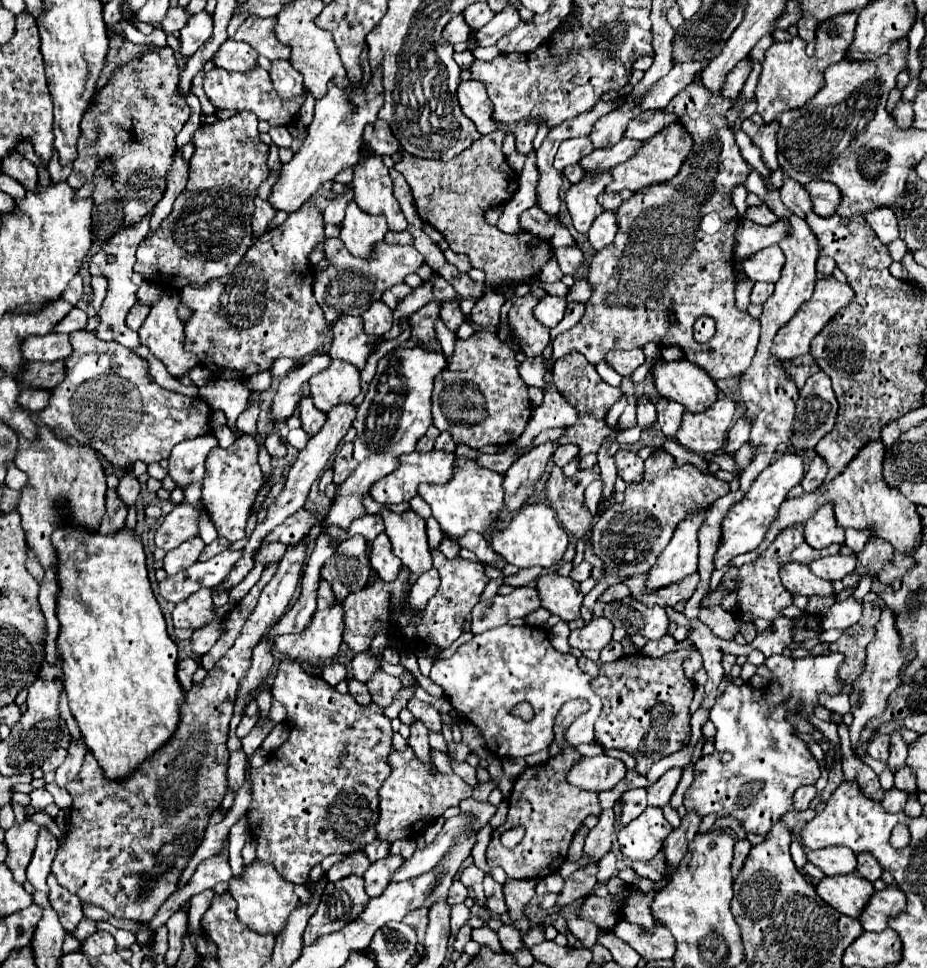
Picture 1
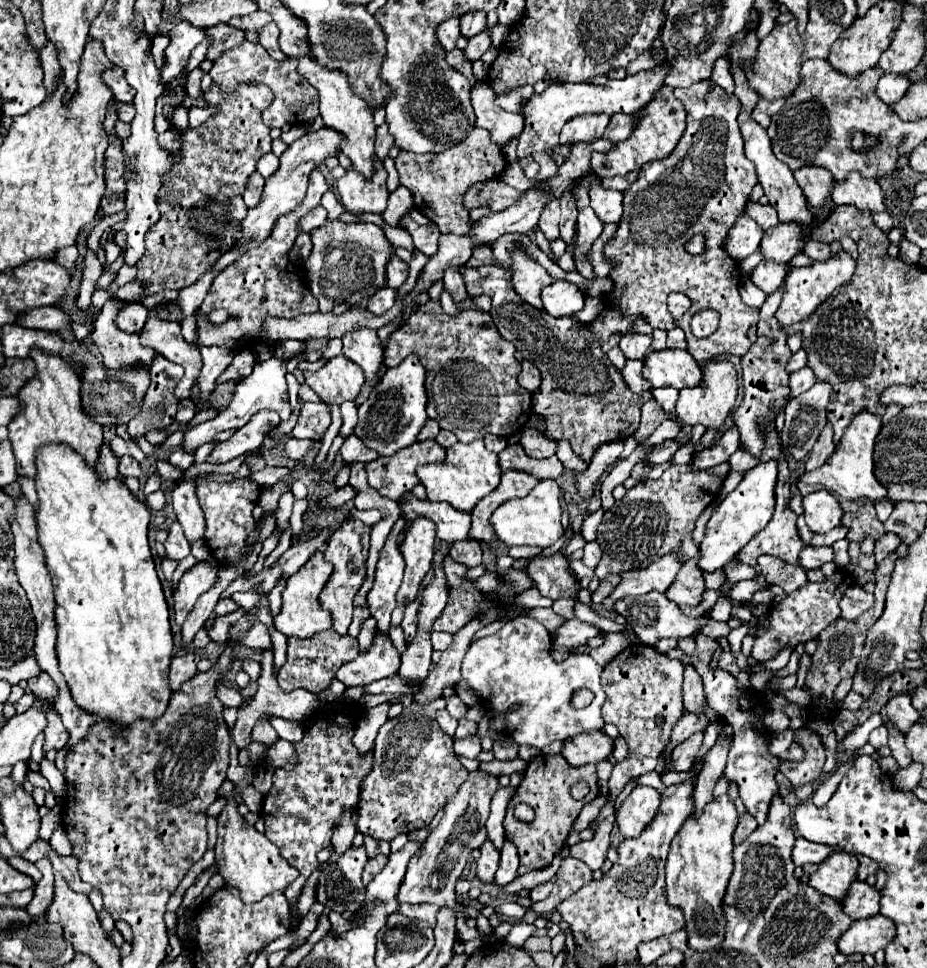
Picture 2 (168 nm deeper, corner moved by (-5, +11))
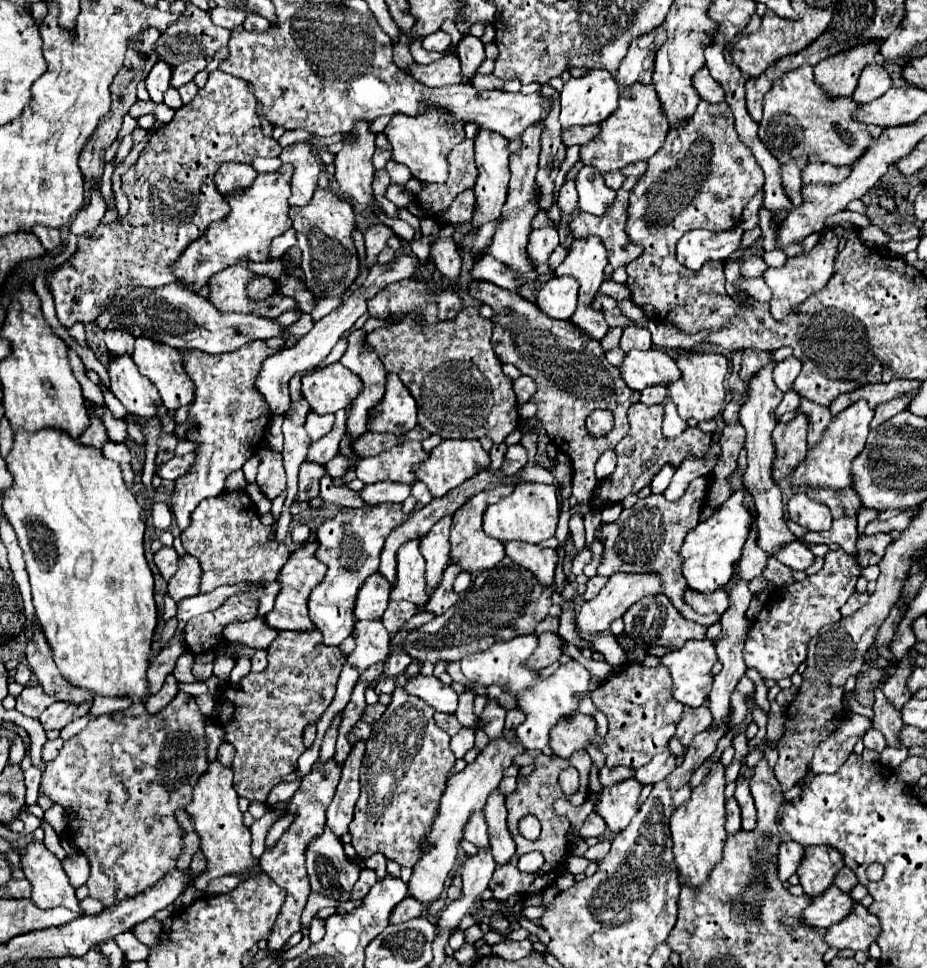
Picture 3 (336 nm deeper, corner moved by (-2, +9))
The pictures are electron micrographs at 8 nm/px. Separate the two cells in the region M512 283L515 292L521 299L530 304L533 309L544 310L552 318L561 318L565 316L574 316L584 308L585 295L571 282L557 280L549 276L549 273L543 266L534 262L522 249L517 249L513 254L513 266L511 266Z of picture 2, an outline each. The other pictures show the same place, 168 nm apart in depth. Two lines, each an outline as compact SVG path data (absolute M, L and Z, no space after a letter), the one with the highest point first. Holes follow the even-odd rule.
M517 249L513 254L513 266L510 270L515 292L533 309L544 310L540 295L542 289L551 284L554 278L522 249Z
M557 280L542 289L544 311L552 318L574 316L584 308L585 295L571 282Z

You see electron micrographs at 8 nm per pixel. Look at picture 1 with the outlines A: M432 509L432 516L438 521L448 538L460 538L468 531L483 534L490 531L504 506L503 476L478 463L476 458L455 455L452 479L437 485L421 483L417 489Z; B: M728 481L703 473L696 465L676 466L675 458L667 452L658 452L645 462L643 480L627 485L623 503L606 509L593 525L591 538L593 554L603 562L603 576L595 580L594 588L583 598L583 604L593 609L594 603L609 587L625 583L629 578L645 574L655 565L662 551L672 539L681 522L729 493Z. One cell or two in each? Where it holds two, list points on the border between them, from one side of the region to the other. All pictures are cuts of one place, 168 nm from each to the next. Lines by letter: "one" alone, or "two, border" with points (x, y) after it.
A: one
B: one

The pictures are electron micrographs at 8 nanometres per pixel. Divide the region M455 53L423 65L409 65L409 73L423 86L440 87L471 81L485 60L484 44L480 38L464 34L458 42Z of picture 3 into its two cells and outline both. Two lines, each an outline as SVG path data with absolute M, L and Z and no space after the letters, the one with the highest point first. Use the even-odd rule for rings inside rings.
M464 34L457 45L455 54L460 60L462 79L463 81L471 81L485 60L484 44L480 38Z
M455 53L443 55L428 65L413 63L409 65L409 73L414 80L429 87L449 86L463 81L460 60Z

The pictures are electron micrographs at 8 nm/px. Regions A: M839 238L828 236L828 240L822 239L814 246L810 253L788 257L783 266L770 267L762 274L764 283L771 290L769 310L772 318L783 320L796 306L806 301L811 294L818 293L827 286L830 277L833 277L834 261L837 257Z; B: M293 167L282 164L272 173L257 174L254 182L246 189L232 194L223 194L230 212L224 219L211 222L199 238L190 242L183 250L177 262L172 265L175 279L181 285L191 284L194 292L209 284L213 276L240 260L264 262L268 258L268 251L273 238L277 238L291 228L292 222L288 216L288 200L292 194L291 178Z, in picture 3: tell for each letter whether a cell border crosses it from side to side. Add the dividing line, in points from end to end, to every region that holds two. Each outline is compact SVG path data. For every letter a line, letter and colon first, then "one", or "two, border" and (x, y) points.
A: one
B: one

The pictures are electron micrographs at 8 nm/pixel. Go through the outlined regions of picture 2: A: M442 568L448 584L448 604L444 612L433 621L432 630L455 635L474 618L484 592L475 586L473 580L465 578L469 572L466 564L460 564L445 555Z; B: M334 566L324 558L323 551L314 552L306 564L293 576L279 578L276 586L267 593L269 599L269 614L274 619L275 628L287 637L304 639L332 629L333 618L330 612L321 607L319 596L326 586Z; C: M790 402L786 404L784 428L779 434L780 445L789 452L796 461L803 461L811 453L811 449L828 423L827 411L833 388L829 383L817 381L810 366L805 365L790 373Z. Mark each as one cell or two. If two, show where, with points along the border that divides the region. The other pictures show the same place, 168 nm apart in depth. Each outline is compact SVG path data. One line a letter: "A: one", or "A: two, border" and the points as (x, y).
A: one
B: two, border (288, 579), (282, 589), (281, 605), (274, 618)
C: two, border (817, 382), (803, 391), (790, 399)

